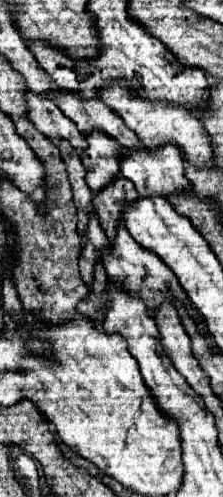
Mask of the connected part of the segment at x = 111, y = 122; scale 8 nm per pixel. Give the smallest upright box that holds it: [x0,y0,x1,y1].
[54,91,140,149]

